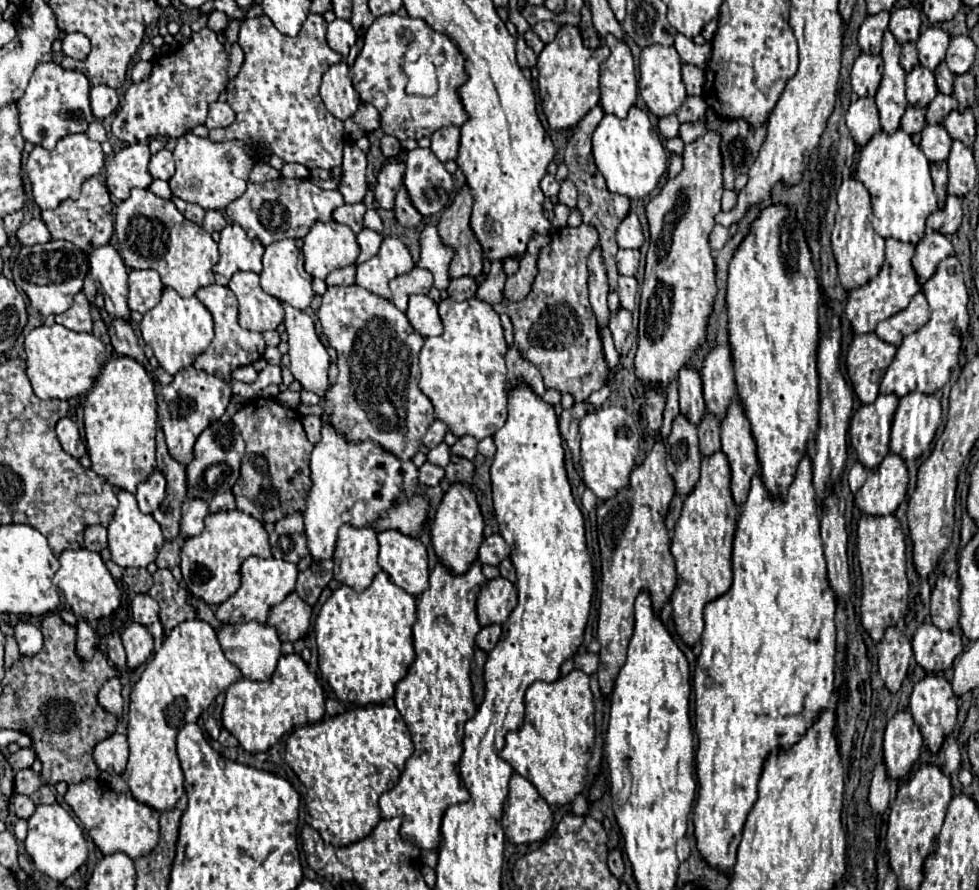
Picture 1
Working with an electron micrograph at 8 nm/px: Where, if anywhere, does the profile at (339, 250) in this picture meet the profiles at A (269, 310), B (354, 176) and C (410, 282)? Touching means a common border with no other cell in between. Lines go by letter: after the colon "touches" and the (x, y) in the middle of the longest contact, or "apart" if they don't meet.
A: apart
B: apart
C: apart

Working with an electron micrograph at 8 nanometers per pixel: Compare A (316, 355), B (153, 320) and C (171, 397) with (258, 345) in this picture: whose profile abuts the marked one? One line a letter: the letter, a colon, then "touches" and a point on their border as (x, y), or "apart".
A: apart
B: touches (213, 326)
C: touches (211, 374)

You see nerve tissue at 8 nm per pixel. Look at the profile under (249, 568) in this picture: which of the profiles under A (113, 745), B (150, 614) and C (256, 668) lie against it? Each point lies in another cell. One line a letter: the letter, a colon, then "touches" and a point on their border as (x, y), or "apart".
A: apart
B: apart
C: touches (246, 622)

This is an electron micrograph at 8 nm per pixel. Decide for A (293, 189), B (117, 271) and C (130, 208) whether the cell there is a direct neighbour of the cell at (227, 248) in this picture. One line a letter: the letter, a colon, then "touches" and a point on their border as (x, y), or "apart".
A: touches (246, 233)
B: apart
C: touches (218, 258)

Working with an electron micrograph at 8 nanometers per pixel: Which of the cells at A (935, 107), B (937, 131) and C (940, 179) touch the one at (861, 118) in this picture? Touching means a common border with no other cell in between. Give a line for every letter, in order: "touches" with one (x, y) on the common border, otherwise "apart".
A: apart
B: apart
C: apart

